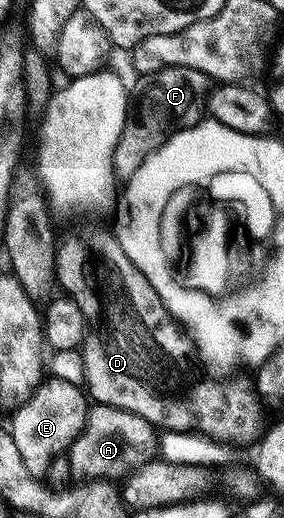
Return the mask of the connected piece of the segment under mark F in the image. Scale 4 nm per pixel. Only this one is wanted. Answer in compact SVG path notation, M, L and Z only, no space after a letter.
M165 67L141 82L142 88L129 100L126 124L114 150L114 174L122 181L129 181L172 136L203 122L204 96L212 86L206 75L187 67Z

